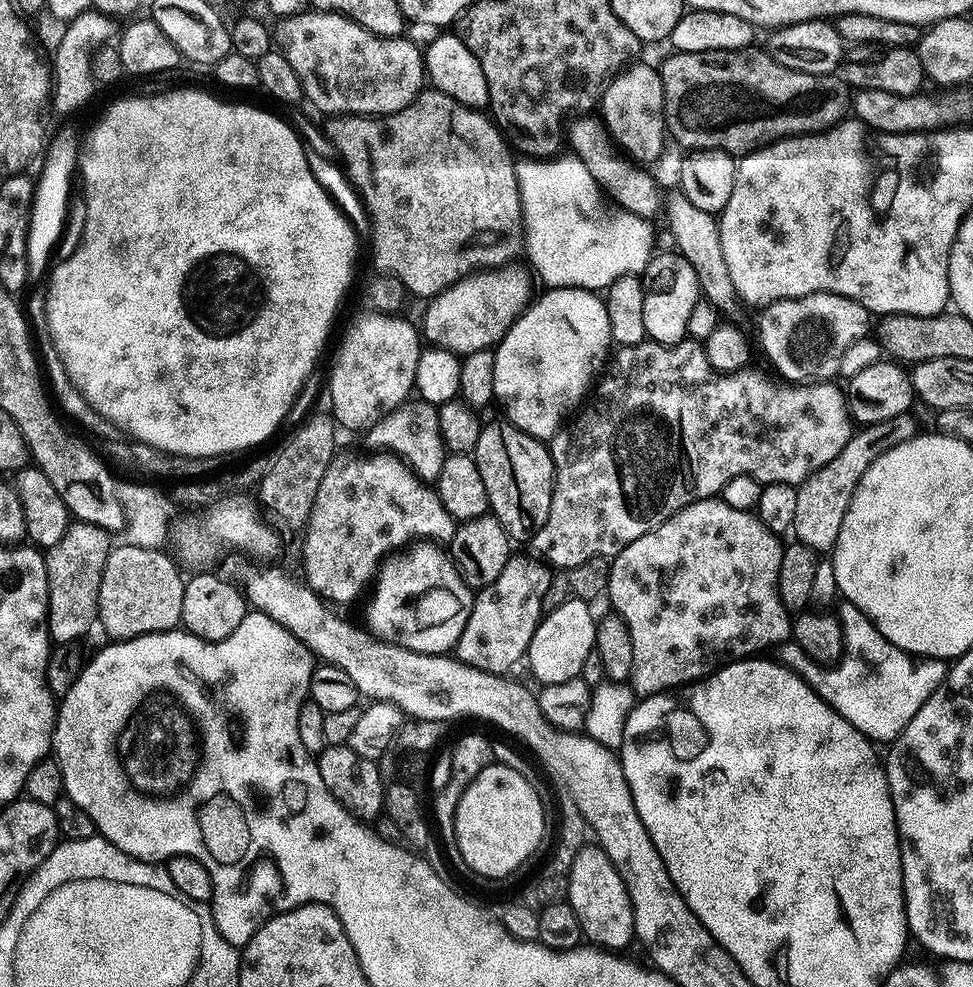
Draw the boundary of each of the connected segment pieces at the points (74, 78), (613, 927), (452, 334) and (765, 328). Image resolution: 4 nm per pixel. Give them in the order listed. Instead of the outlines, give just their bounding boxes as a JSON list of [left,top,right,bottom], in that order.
[[50,10,117,118],[566,846,636,950],[423,266,529,358],[759,292,870,384]]

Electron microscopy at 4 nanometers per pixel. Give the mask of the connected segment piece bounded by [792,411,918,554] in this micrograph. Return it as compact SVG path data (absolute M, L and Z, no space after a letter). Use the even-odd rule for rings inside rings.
M906 411L894 418L886 418L886 422L869 424L853 431L846 446L838 450L838 458L830 458L826 466L822 466L816 472L811 472L804 479L803 484L796 489L798 502L794 509L792 523L792 532L799 543L810 546L817 554L831 553L832 547L838 542L838 530L842 530L842 518L846 518L850 498L854 498L854 490L862 474L866 474L866 470L870 470L872 463L886 450L917 435L918 428L912 415L911 411Z

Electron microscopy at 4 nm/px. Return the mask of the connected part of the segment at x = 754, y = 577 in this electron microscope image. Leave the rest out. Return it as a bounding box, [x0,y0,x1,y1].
[606,498,793,697]

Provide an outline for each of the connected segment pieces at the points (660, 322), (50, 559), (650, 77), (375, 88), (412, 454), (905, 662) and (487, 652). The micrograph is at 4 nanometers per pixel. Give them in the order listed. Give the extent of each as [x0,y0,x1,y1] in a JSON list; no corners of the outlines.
[[642,250,702,344],[44,523,110,644],[598,62,666,162],[282,10,425,117],[363,398,446,482],[810,606,946,742],[454,556,553,674]]

